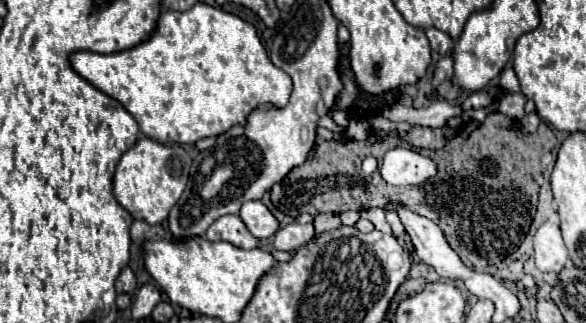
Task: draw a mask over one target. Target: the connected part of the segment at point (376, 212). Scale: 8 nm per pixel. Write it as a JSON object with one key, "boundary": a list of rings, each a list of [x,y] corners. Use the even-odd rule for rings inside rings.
{"boundary":[[[369,208],[366,210],[362,210],[361,218],[370,220],[376,230],[386,232],[386,234],[394,236],[394,234],[392,234],[392,230],[390,230],[390,224],[388,224],[385,219],[385,212],[381,208]]]}

